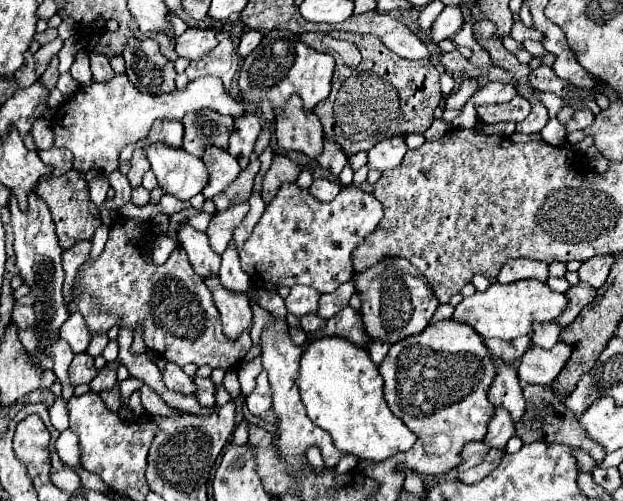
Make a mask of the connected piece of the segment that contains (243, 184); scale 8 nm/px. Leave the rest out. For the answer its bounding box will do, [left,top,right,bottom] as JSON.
[212,152,260,210]

